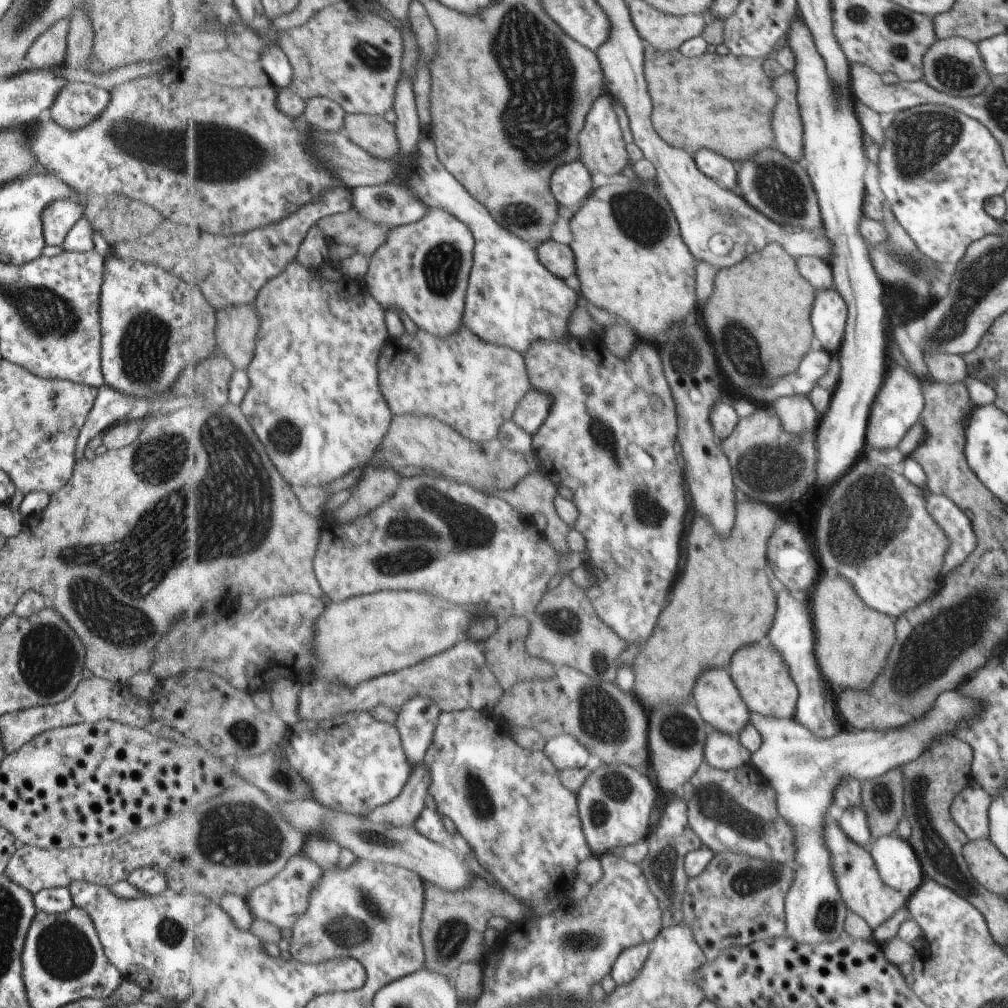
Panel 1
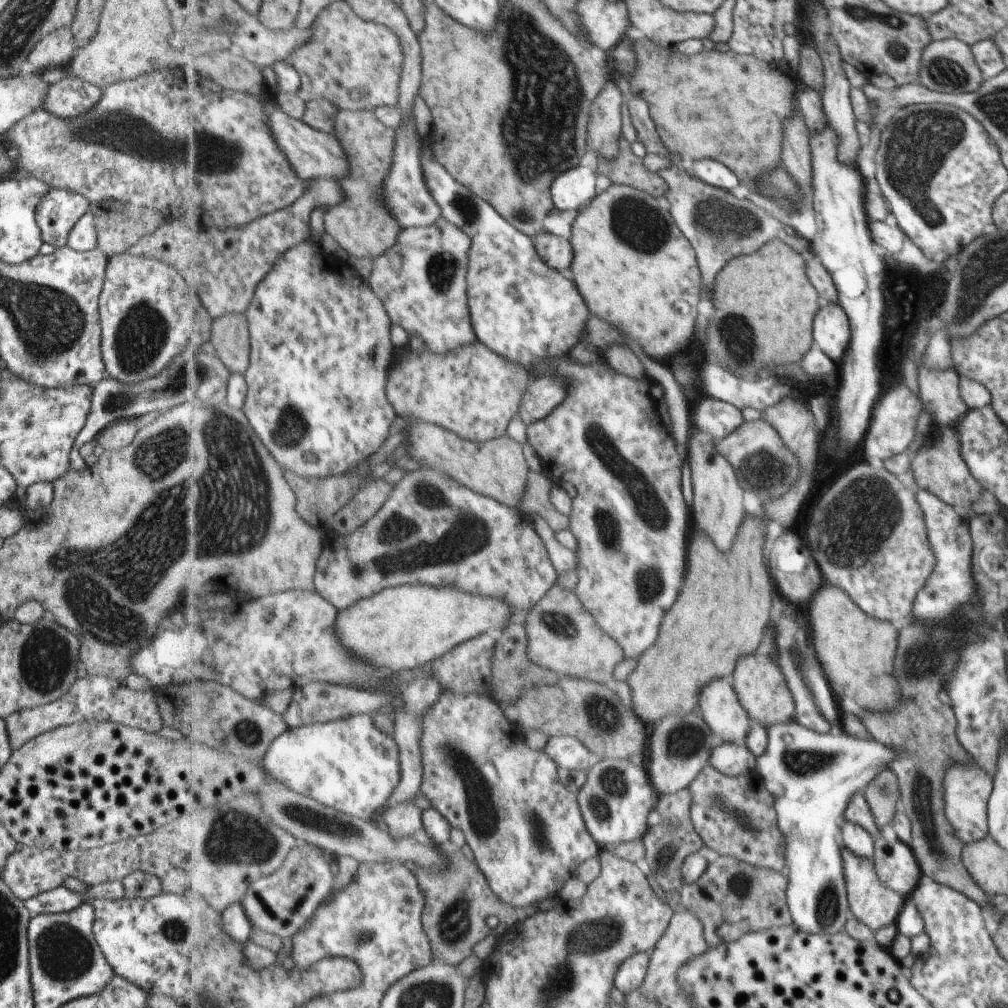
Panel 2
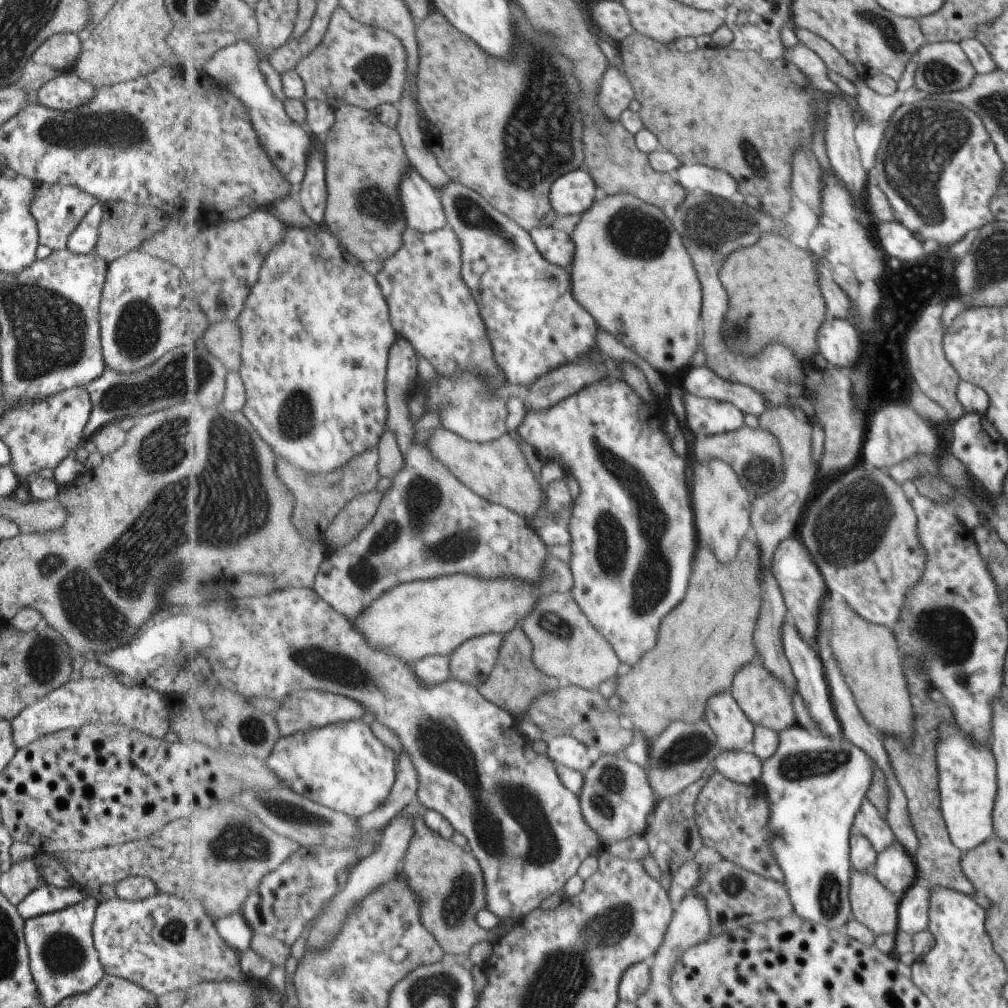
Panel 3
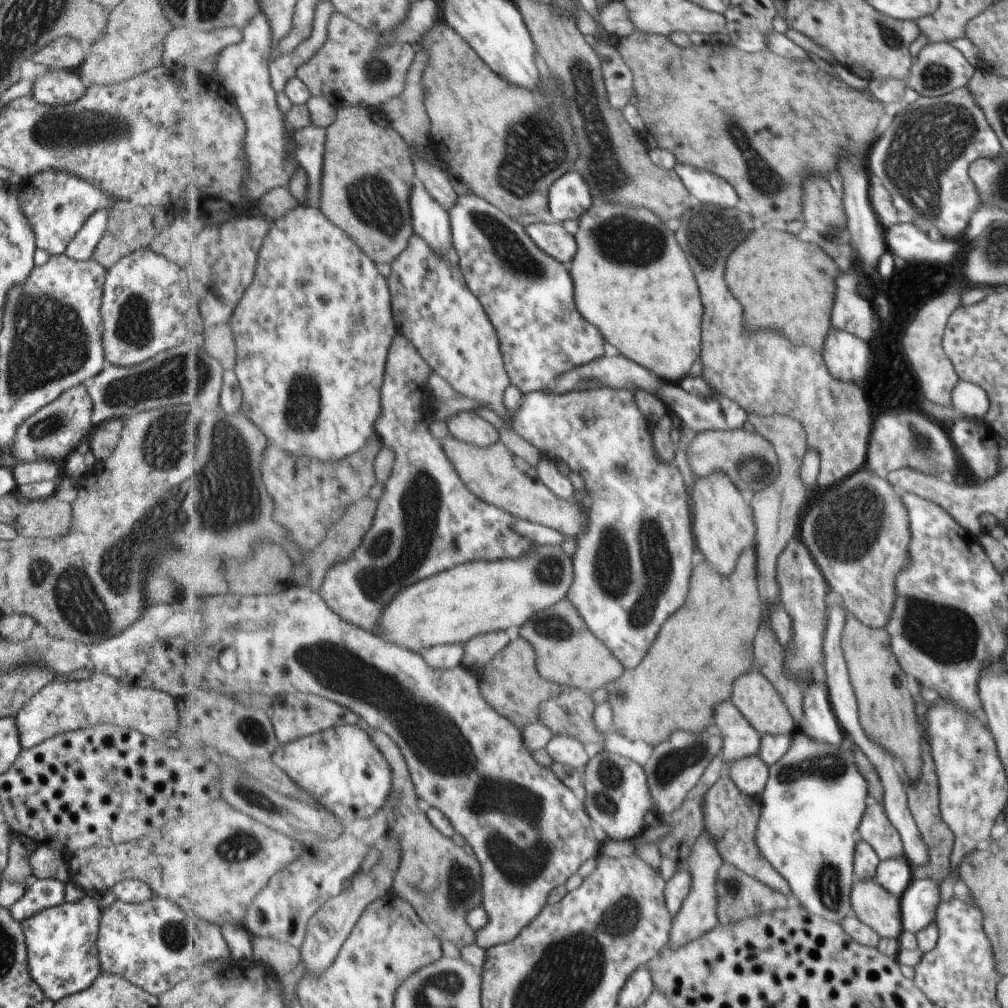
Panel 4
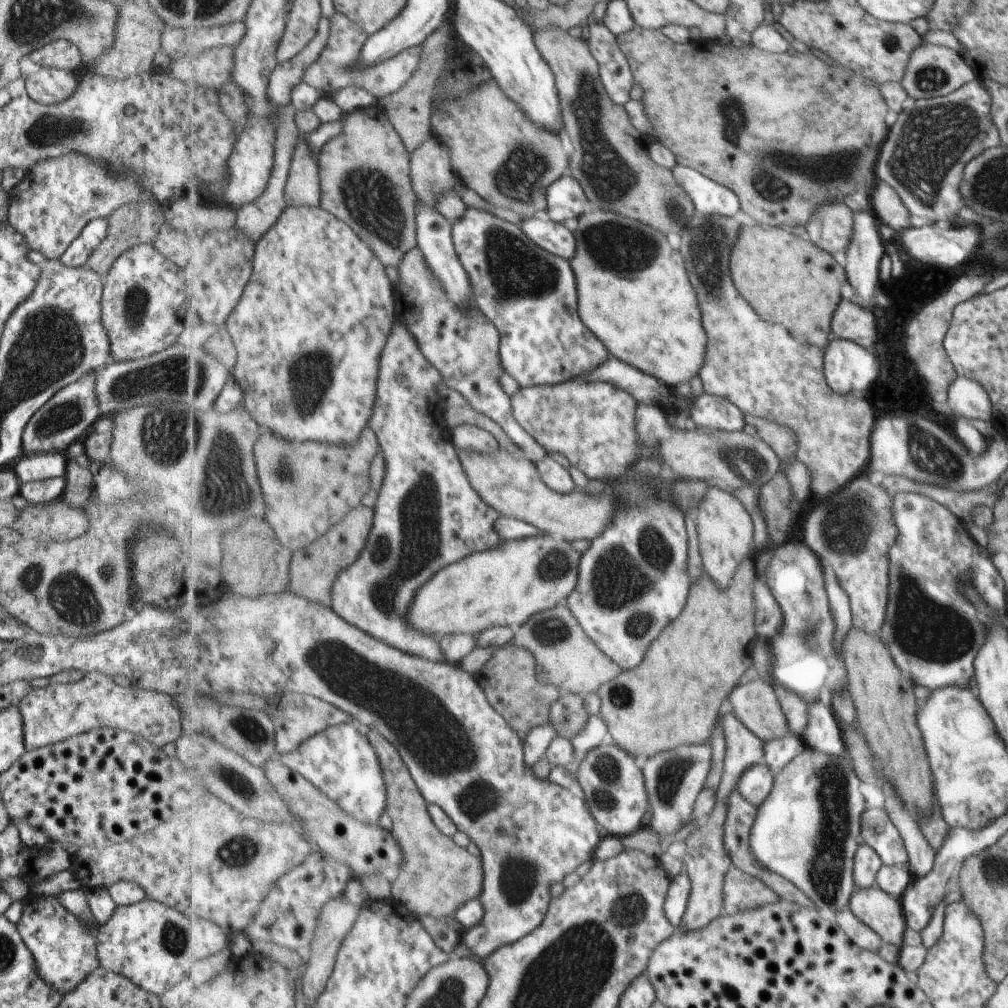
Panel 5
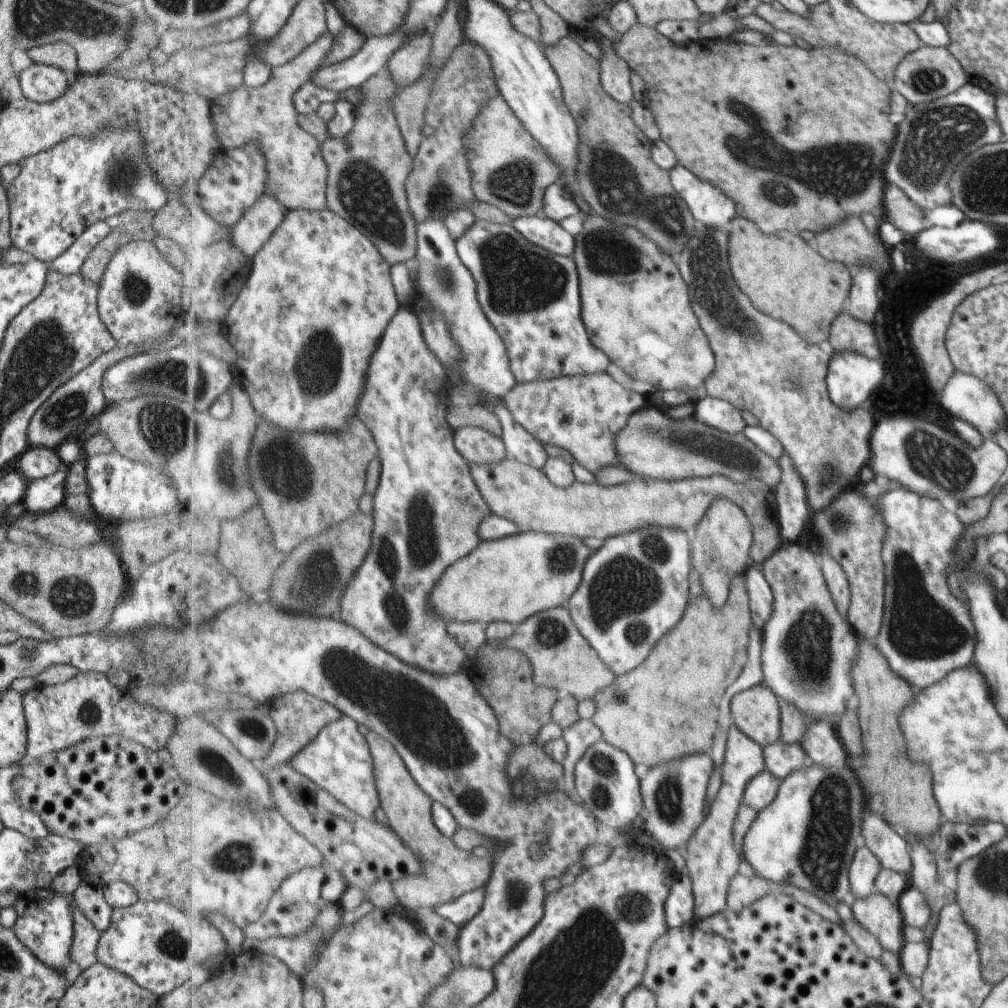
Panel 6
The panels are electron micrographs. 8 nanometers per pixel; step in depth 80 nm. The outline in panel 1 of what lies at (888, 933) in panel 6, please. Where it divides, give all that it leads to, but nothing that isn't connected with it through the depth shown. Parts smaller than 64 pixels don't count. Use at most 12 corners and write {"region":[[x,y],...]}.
{"region":[[827,816],[826,844],[849,912],[871,930],[905,900],[868,849]]}

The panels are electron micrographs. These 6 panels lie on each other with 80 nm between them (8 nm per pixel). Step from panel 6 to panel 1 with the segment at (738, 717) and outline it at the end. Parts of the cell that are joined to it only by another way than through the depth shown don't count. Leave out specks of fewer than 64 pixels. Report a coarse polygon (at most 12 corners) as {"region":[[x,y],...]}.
{"region":[[771,641],[734,654],[729,669],[751,711],[794,718],[800,695]]}

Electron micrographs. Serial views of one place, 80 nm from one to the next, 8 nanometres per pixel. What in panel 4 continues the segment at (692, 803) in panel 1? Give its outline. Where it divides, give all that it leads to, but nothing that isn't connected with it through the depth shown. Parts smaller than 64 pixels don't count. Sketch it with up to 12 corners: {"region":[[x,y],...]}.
{"region":[[724,772],[702,800],[723,860],[793,898],[760,851],[762,801]]}

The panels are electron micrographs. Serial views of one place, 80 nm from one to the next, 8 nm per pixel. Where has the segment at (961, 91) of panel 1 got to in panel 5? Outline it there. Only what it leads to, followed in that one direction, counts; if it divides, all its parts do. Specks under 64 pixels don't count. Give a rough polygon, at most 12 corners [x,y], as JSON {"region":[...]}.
{"region":[[914,48],[899,81],[915,99],[978,79],[955,49]]}

